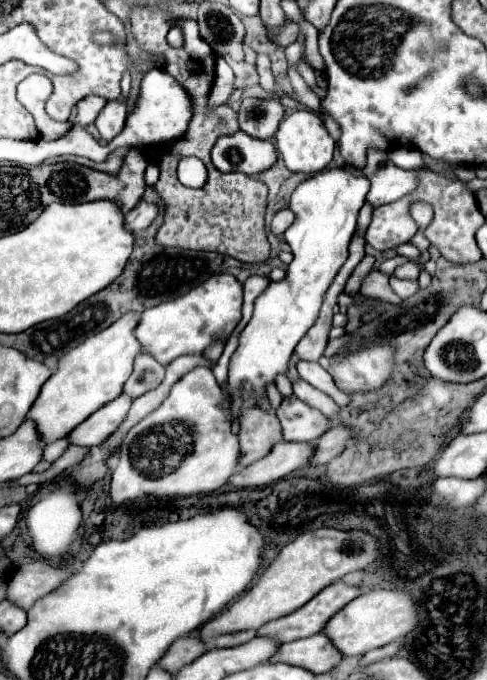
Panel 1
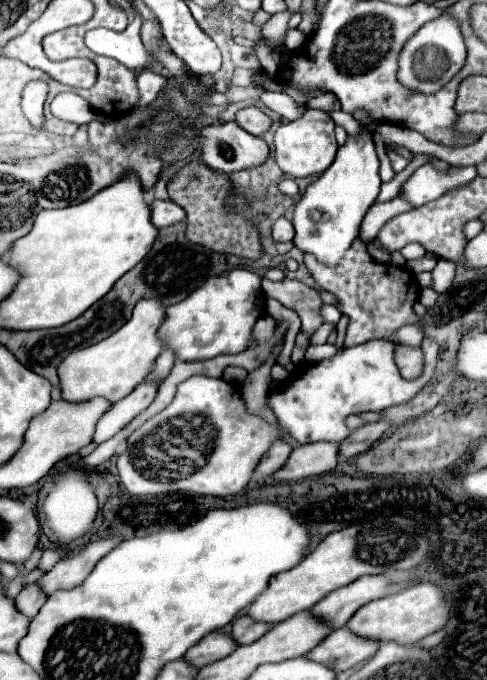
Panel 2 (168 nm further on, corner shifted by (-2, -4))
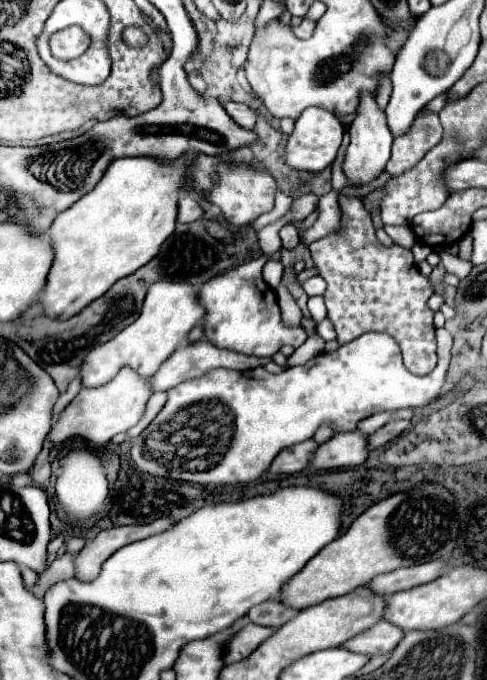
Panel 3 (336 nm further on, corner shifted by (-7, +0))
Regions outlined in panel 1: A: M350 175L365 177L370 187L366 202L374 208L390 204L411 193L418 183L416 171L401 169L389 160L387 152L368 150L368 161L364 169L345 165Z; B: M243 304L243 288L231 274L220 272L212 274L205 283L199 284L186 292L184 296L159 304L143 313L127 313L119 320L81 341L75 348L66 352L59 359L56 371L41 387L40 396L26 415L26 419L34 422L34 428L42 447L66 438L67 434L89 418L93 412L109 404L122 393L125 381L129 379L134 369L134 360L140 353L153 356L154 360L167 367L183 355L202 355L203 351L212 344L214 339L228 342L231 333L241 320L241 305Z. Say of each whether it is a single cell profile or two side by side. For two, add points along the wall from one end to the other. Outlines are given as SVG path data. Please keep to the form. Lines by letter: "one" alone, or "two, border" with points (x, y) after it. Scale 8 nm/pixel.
A: one
B: two, border (140, 313), (133, 333), (140, 345), (141, 352)

